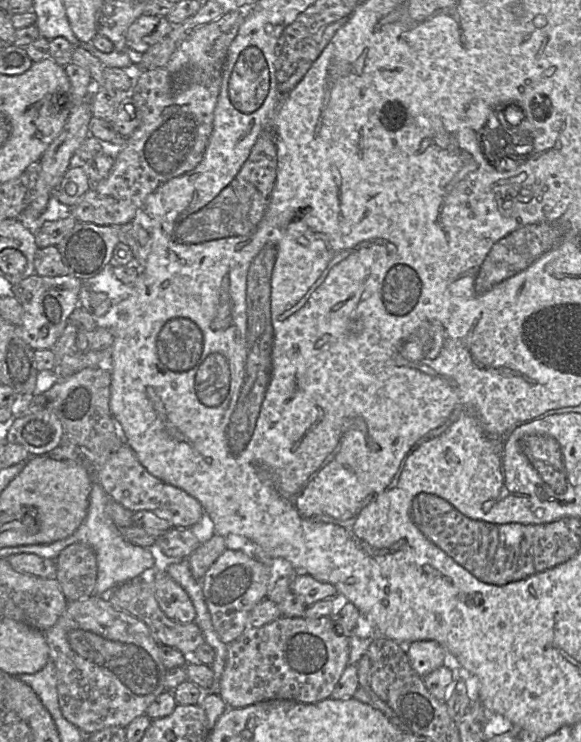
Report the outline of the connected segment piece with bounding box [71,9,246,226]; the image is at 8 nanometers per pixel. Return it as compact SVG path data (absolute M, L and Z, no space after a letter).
M245 9L223 14L216 20L191 31L179 44L167 64L151 70L140 70L132 63L128 68L135 74L131 97L137 108L140 123L125 145L114 157L109 175L92 183L91 187L72 205L71 215L78 222L97 225L124 225L132 222L146 198L162 183L193 170L202 160L213 129L214 110L222 81L228 49L246 17Z

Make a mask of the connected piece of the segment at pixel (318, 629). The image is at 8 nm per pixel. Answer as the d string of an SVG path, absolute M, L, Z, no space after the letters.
M325 616L320 618L306 617L283 617L267 623L261 627L247 627L245 631L235 640L227 644L227 658L224 671L220 681L219 695L225 701L228 708L243 708L251 704L271 699L295 700L301 703L315 703L329 698L339 681L344 669L347 667L350 652L350 637L343 634L341 625L334 623L331 617Z

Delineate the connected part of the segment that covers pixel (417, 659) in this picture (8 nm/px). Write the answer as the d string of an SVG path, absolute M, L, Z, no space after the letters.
M433 640L413 641L404 647L407 648L406 654L411 667L420 677L443 665L448 655L447 651Z

